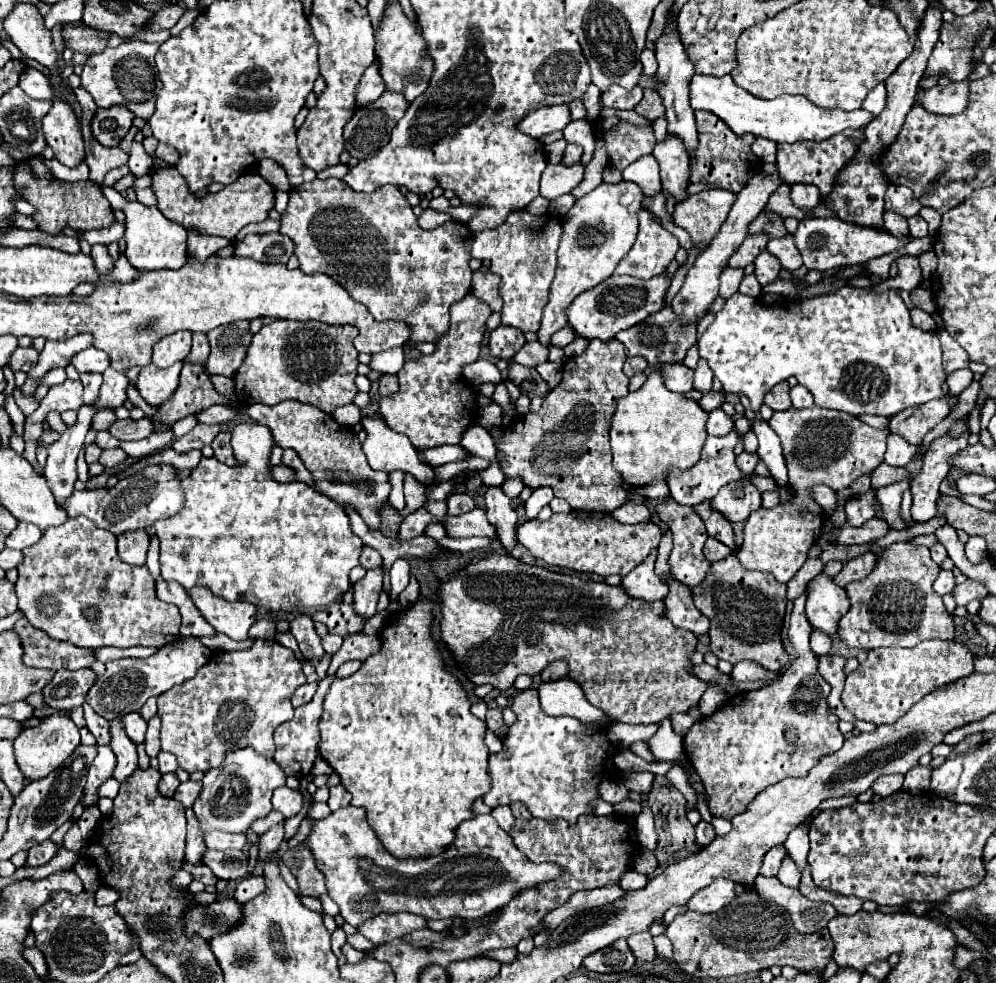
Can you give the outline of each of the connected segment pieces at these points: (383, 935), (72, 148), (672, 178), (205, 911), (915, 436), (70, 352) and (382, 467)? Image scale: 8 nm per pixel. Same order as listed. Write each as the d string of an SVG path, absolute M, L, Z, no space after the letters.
M381 913L365 921L361 927L357 927L357 931L365 935L373 945L383 945L415 929L425 929L425 927L427 927L427 919L413 913L397 913L397 915Z
M53 101L51 111L43 119L43 133L55 153L55 159L63 165L77 167L85 159L79 121L67 103Z
M667 133L665 141L655 145L653 157L661 167L663 189L671 191L677 201L683 201L687 197L685 189L689 183L689 155L681 139Z
M233 897L231 899L217 899L209 905L193 905L189 907L189 911L185 911L185 935L199 935L201 939L205 939L209 943L209 939L213 939L213 935L221 935L225 931L231 931L233 927L237 927L237 919L241 919L241 907Z
M935 399L935 401L923 403L921 407L899 411L889 423L889 431L893 431L895 435L901 435L911 445L919 445L921 439L949 413L951 413L949 403L945 399Z
M75 335L65 341L47 341L39 353L37 365L27 373L27 381L19 387L25 395L35 395L43 375L55 367L67 367L69 359L91 345L91 335Z
M361 417L361 425L367 433L362 449L367 455L367 463L375 471L391 473L399 469L411 473L423 485L431 485L431 481L435 481L433 467L419 461L419 455L407 435L389 429L379 417Z

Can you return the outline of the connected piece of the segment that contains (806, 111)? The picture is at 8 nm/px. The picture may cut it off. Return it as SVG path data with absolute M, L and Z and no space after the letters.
M695 73L693 79L689 81L689 97L691 97L693 109L711 111L721 121L725 121L727 127L735 131L735 135L753 133L755 137L765 137L775 143L825 141L845 129L863 129L873 119L873 115L869 115L869 111L865 109L839 111L839 109L815 107L803 95L781 95L773 101L757 99L751 93L745 93L741 87L737 87L731 75L707 77L707 75Z

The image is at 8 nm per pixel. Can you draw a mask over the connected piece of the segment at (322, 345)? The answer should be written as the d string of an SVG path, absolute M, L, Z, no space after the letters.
M273 321L269 325L263 325L261 331L257 335L253 335L251 339L251 347L245 355L245 363L239 367L237 375L235 375L235 395L237 399L243 403L243 405L251 405L251 403L263 403L263 405L277 405L281 401L287 401L287 399L293 399L293 401L301 401L301 403L311 403L315 407L319 407L321 411L325 413L333 413L337 407L341 405L349 405L353 401L353 397L357 395L357 387L353 383L353 379L357 377L357 349L353 347L353 339L359 335L359 329L353 327L353 325L325 325L325 323L319 323L319 321Z

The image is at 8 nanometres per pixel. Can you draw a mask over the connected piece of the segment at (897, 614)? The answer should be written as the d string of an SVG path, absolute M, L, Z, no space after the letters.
M909 541L893 543L875 553L875 569L857 583L847 585L847 595L851 599L851 609L839 621L839 633L849 647L857 647L857 637L861 633L869 635L869 645L859 645L859 649L877 647L913 647L913 643L925 639L953 641L955 625L947 613L941 595L933 591L933 581L939 575L939 565L931 559L927 547L911 545Z

